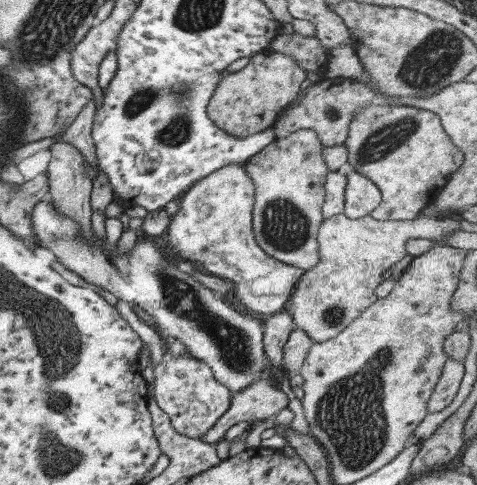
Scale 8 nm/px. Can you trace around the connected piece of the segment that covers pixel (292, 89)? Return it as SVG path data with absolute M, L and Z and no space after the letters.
M266 49L250 58L250 63L234 74L225 76L215 88L207 106L207 115L218 128L230 135L246 138L275 124L279 115L299 96L306 80L306 70L300 68L289 54Z

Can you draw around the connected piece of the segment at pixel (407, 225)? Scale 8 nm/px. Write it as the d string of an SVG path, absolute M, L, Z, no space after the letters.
M342 212L323 219L317 234L320 260L303 272L284 310L293 316L296 329L303 330L316 343L326 342L378 300L376 287L388 276L390 268L407 255L405 246L410 238L432 241L460 228L460 218L452 216L379 221L371 215L352 220Z

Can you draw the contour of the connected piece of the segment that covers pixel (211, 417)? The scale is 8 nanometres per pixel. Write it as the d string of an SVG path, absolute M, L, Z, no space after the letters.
M166 352L154 368L154 400L169 417L172 428L178 435L202 439L230 409L234 394L214 378L212 369L207 364L187 354L172 355Z

